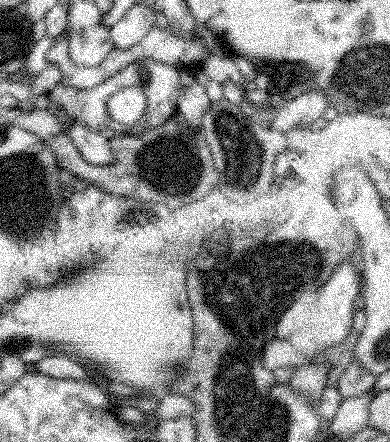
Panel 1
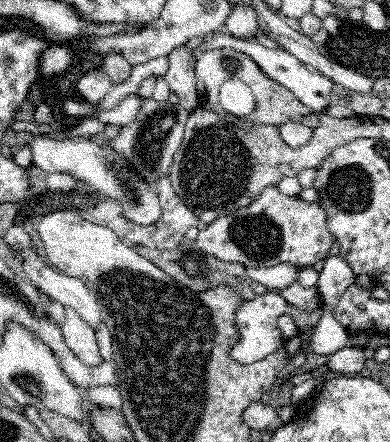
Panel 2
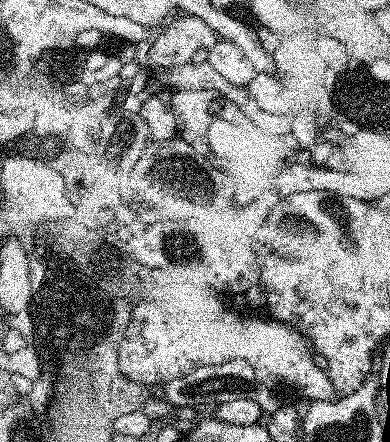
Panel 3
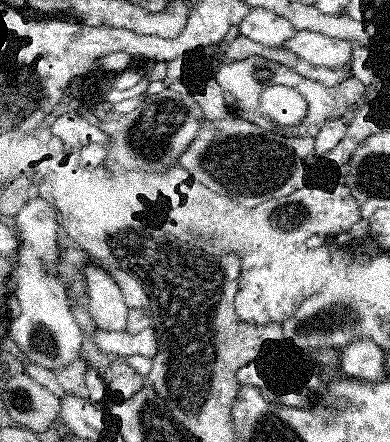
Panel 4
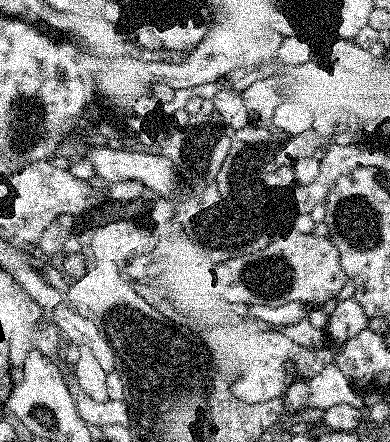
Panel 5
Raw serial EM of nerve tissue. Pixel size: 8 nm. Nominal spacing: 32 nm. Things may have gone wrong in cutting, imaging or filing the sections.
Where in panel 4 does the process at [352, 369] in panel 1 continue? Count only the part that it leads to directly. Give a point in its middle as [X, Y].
[70, 379]

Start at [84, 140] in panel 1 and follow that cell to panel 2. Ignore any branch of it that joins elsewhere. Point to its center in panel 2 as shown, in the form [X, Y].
[295, 134]

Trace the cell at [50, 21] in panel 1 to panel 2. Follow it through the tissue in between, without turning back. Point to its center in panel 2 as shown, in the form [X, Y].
[310, 24]

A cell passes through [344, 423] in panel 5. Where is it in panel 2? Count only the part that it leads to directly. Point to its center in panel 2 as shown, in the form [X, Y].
[348, 361]

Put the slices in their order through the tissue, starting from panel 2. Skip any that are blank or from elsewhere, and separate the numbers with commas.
2, 5, 4, 3, 1

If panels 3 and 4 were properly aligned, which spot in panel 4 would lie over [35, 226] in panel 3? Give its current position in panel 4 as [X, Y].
[103, 239]

